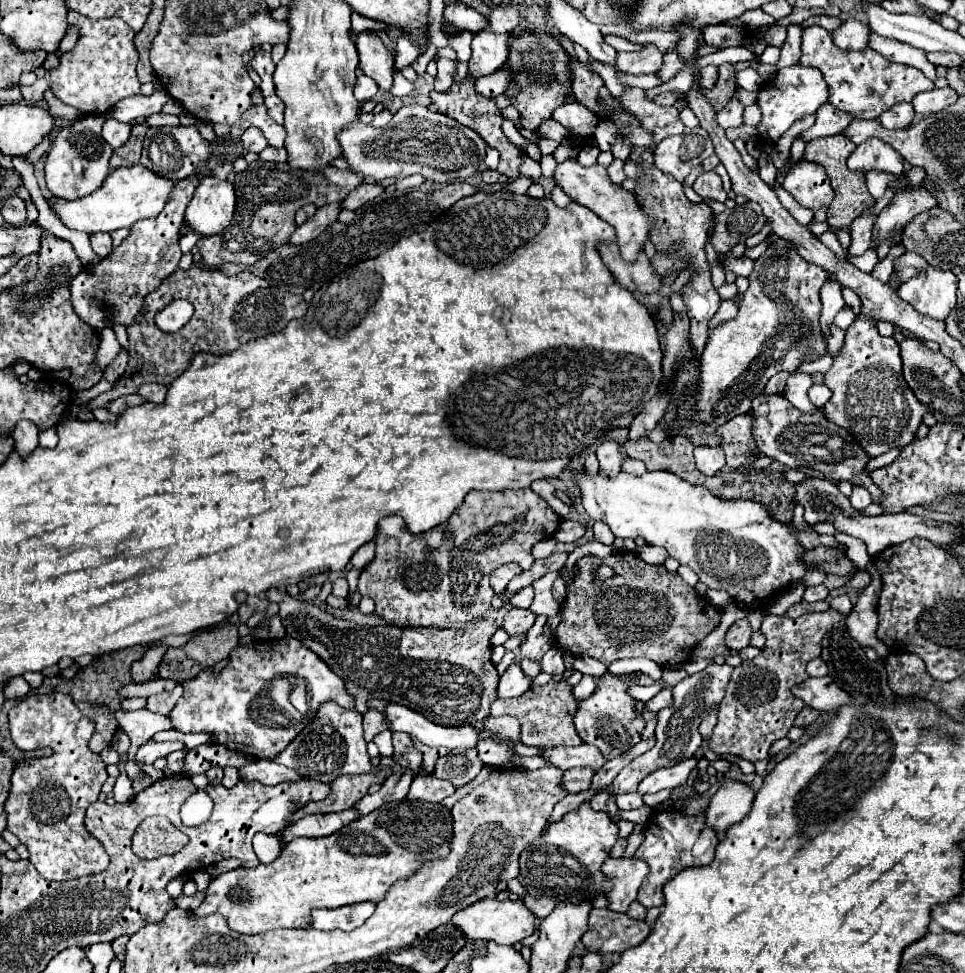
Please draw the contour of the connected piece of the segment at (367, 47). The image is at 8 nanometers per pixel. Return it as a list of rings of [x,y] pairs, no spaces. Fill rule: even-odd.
[[[370,29],[356,35],[356,47],[360,53],[360,65],[358,67],[362,69],[362,73],[370,75],[378,83],[380,89],[388,91],[392,87],[392,77],[394,77],[392,51]]]

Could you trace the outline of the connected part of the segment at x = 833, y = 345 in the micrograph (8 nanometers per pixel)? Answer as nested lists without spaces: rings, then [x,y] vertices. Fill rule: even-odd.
[[[830,323],[828,333],[826,333],[826,343],[828,343],[828,353],[836,355],[838,347],[842,347],[842,343],[844,343],[844,331],[840,327],[836,327],[834,323]]]

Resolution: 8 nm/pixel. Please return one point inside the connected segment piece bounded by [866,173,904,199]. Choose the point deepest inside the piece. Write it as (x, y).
(876, 182)

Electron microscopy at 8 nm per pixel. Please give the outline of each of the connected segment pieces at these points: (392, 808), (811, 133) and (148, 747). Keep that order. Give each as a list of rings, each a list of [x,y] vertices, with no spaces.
[[[402,799],[398,803],[388,803],[370,815],[352,821],[342,827],[342,831],[322,837],[322,839],[294,839],[284,845],[280,857],[270,865],[258,865],[254,869],[238,867],[228,871],[216,879],[212,879],[206,899],[194,911],[198,917],[206,917],[212,913],[220,913],[228,927],[238,933],[262,933],[270,929],[306,929],[310,925],[310,911],[316,907],[336,909],[342,905],[352,905],[360,901],[378,903],[392,883],[398,879],[412,875],[422,863],[446,857],[450,851],[450,835],[452,835],[452,819],[450,811],[440,803],[426,801],[408,801]]]
[[[824,103],[818,111],[816,111],[816,123],[806,129],[800,139],[804,139],[806,143],[816,139],[816,137],[828,137],[828,135],[838,135],[842,133],[842,127],[846,127],[846,123],[850,123],[850,115],[842,115],[842,111],[834,111],[834,107],[828,107],[828,103]]]
[[[148,741],[144,743],[138,753],[136,753],[136,761],[138,763],[154,763],[158,757],[166,757],[172,751],[180,751],[184,745],[180,741],[172,741],[172,743],[156,743],[156,741]]]

